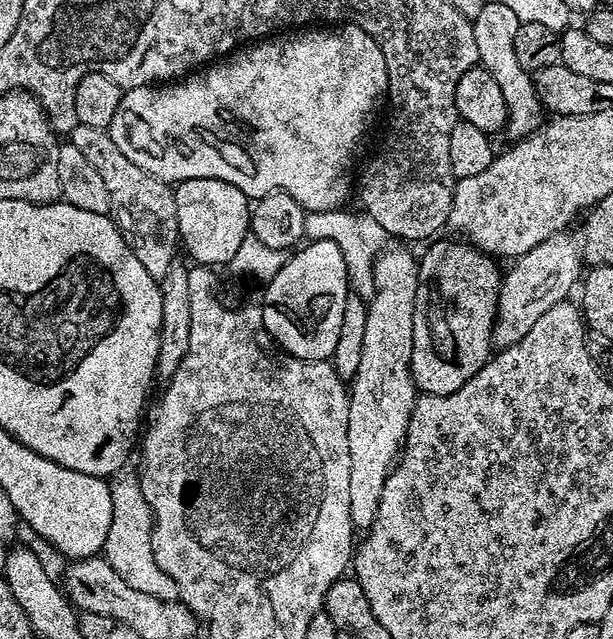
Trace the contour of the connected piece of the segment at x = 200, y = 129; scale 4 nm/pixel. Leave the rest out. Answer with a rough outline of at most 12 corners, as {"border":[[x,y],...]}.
{"border":[[356,25],[123,90],[162,181],[339,210],[385,96]]}

